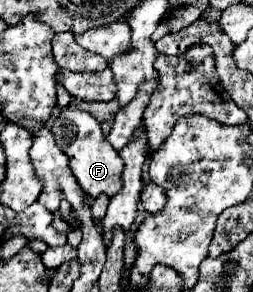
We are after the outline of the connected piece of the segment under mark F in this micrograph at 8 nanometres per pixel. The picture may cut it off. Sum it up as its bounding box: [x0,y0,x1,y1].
[51,103,123,197]

